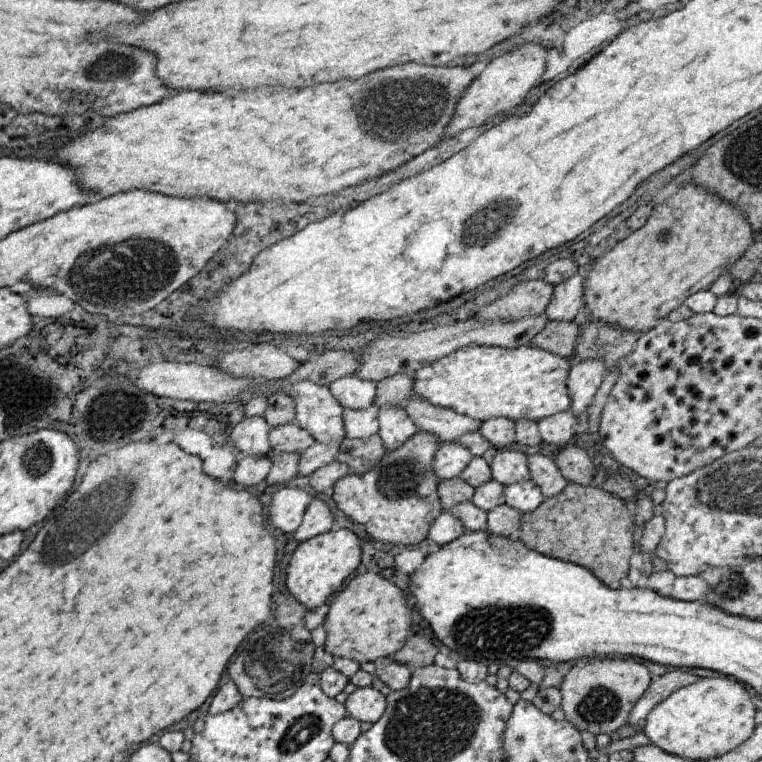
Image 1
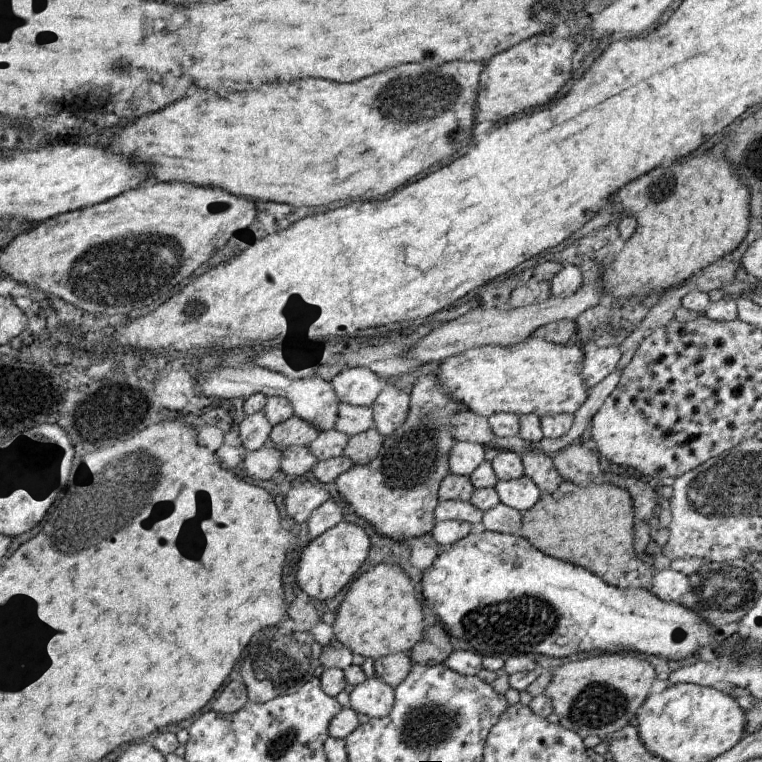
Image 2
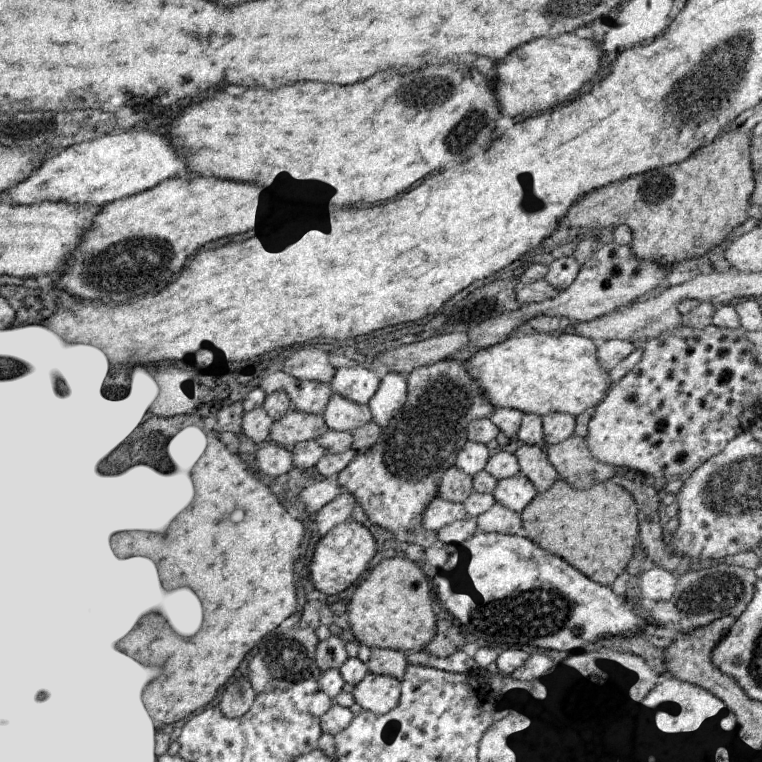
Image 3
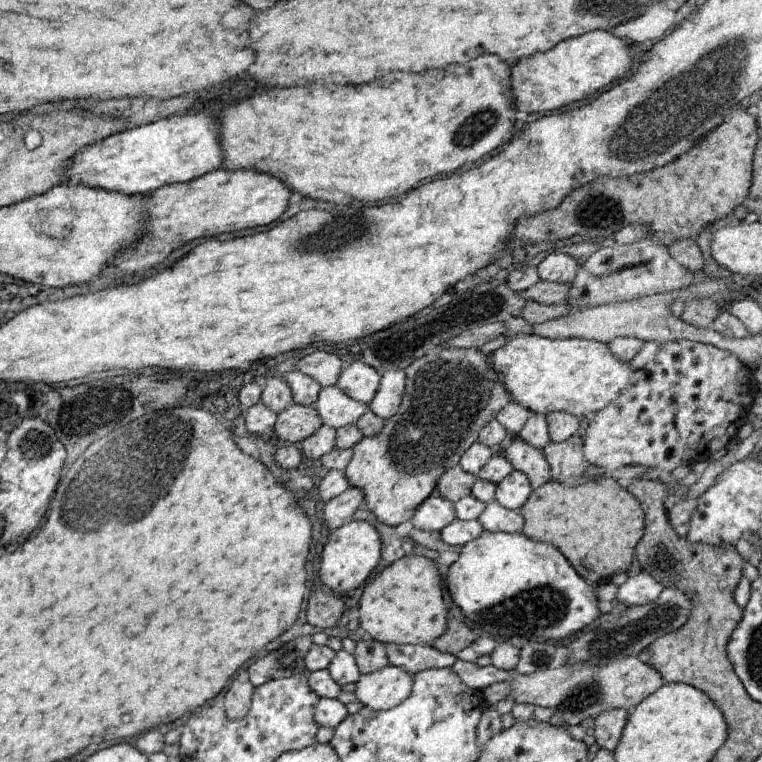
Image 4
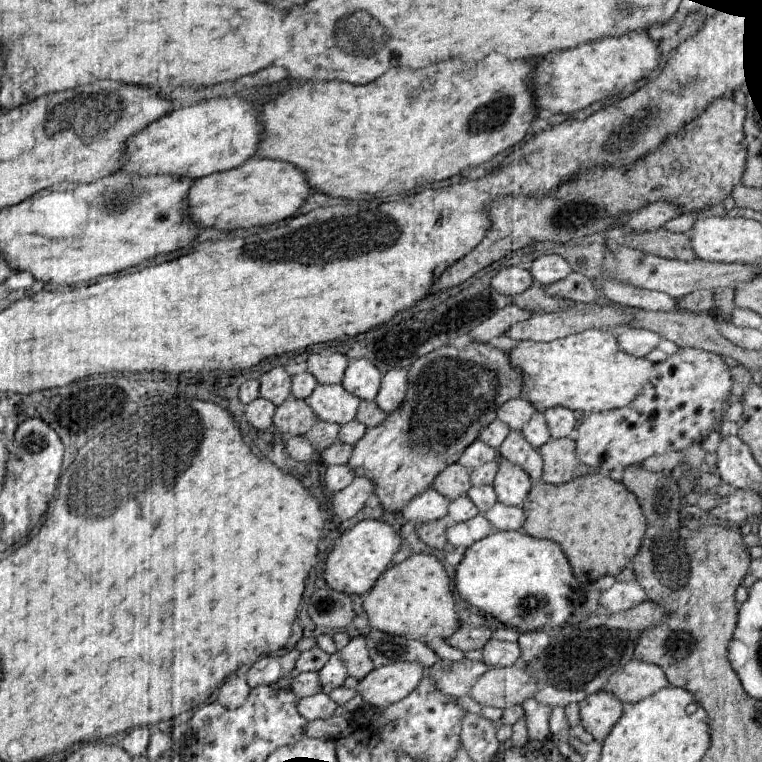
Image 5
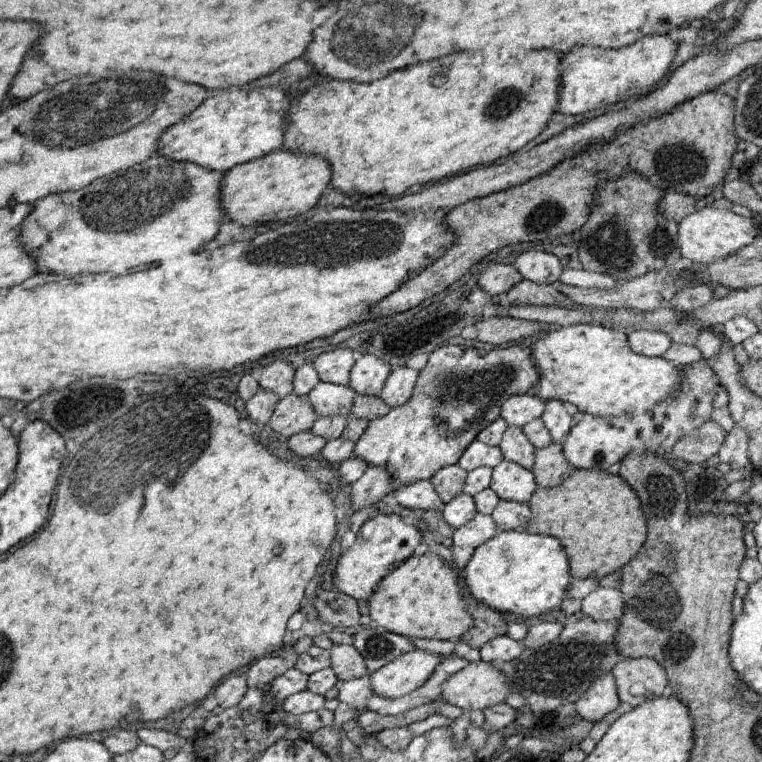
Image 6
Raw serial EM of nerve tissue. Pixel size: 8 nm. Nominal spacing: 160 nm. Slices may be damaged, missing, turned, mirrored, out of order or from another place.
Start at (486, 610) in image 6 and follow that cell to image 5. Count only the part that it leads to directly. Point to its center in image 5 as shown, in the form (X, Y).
(474, 631)

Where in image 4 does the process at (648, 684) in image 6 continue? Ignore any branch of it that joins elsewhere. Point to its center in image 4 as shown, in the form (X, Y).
(571, 692)

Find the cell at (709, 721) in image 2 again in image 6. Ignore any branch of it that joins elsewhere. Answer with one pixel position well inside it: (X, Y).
(641, 757)

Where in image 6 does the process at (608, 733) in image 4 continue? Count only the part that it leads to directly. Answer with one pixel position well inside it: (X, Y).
(602, 699)

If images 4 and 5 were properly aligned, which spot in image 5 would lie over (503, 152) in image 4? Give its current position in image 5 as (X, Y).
(503, 152)

